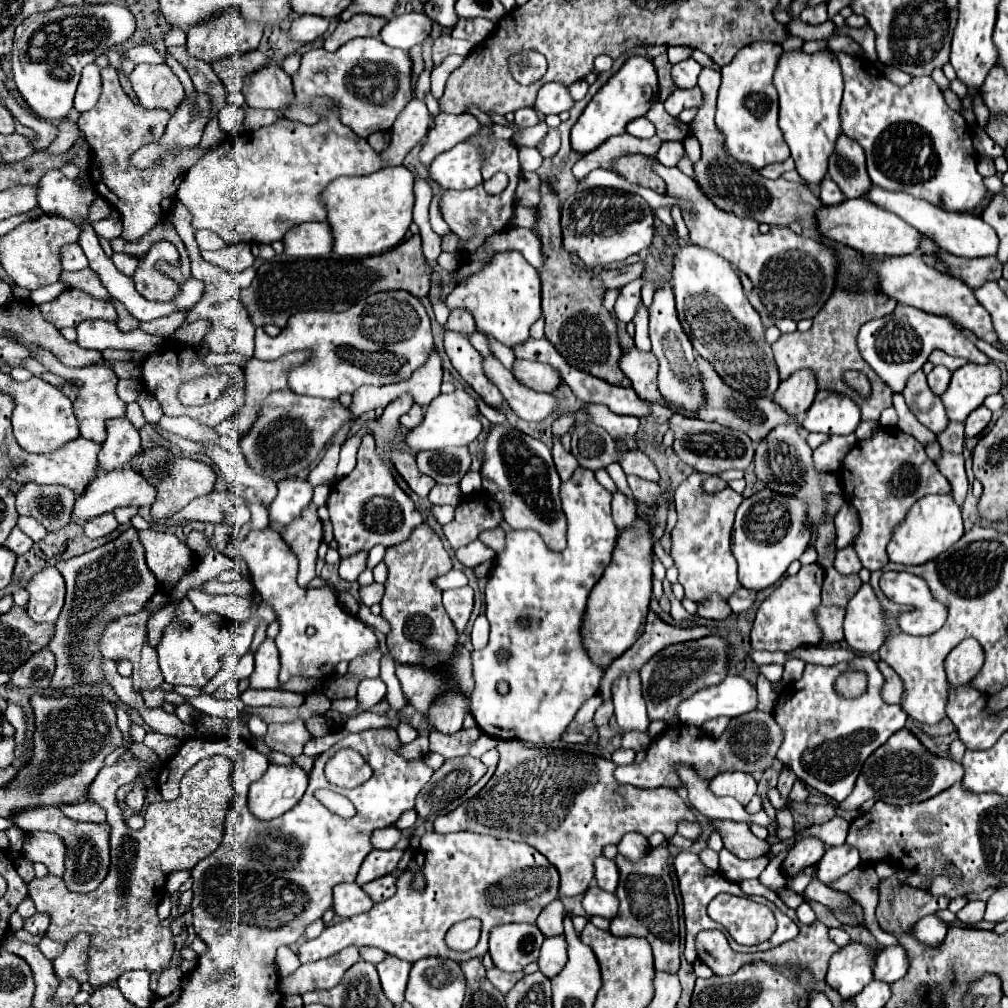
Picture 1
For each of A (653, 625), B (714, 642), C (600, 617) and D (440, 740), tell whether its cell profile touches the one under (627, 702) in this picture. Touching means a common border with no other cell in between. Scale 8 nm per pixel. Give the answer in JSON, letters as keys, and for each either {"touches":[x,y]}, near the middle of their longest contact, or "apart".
{"A":{"touches":[618,679]},"B":{"touches":[643,697]},"C":"apart","D":"apart"}

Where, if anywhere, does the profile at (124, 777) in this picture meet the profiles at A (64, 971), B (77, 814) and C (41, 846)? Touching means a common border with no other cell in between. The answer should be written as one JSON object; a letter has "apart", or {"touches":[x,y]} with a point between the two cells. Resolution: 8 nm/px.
{"A":{"touches":[89,955]},"B":{"touches":[101,808]},"C":{"touches":[55,874]}}

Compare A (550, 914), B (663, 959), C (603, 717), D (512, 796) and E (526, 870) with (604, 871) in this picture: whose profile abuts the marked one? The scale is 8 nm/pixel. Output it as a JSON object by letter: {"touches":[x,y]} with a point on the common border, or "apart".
{"A":"apart","B":{"touches":[618,874]},"C":"apart","D":{"touches":[593,865]},"E":"apart"}

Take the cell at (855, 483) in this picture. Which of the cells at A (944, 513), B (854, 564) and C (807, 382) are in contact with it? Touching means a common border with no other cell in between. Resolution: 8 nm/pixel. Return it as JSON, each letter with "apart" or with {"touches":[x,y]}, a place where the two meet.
{"A":{"touches":[906,518]},"B":{"touches":[857,555]},"C":"apart"}

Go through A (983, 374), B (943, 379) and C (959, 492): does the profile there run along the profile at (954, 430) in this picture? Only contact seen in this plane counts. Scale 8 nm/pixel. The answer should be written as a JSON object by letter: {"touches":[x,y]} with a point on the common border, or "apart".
{"A":{"touches":[956,421]},"B":"apart","C":{"touches":[952,453]}}

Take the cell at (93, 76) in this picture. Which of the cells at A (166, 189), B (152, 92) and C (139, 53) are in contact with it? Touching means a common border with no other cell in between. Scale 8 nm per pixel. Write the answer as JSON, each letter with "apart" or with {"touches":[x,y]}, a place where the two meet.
{"A":{"touches":[99,95]},"B":"apart","C":"apart"}

